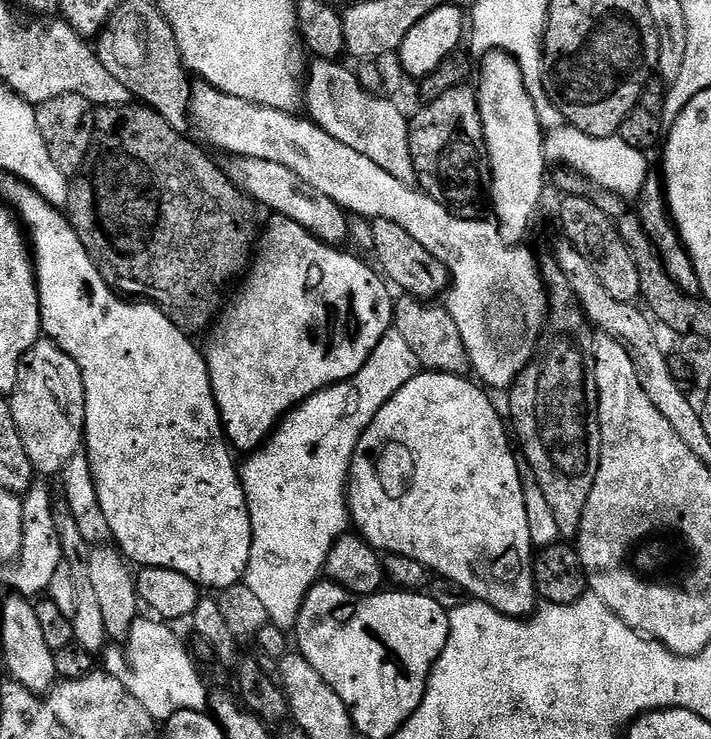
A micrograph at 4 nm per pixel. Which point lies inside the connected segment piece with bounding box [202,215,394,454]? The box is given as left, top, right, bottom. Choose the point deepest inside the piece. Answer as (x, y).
(310, 316)

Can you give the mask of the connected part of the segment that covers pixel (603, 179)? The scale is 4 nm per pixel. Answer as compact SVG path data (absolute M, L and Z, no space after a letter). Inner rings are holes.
M565 124L551 129L544 140L546 158L549 163L560 162L563 167L579 172L599 188L610 190L627 200L639 197L650 175L647 156L641 149L630 146L619 135L610 138L594 138L572 125Z

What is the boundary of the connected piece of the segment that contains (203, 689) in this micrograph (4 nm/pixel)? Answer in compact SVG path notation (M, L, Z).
M140 618L134 621L130 628L126 644L126 658L131 670L129 676L126 676L127 683L134 686L137 693L144 694L144 691L148 691L146 703L157 722L167 722L175 712L181 712L187 708L195 712L205 711L210 704L210 695L208 696L208 688L204 685L204 680L200 677L191 656L180 644L171 625L151 619Z

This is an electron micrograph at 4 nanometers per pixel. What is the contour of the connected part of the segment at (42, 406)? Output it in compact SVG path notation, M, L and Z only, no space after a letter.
M47 338L37 340L36 345L24 355L24 363L20 369L20 380L16 389L10 393L10 403L14 422L18 426L18 434L22 438L22 446L26 446L26 454L30 458L33 469L44 476L59 477L64 467L81 455L86 444L86 390L82 370L70 354L66 354L58 345Z

